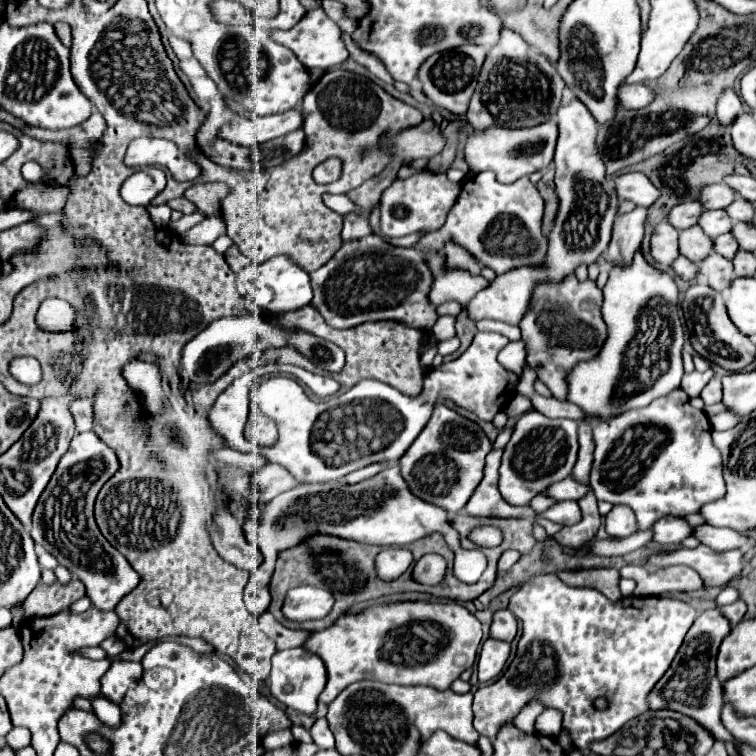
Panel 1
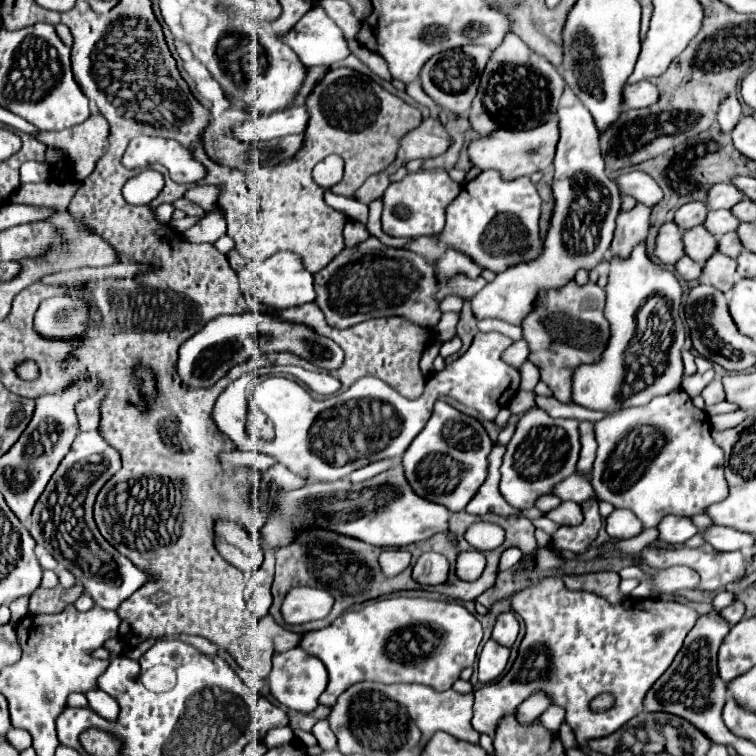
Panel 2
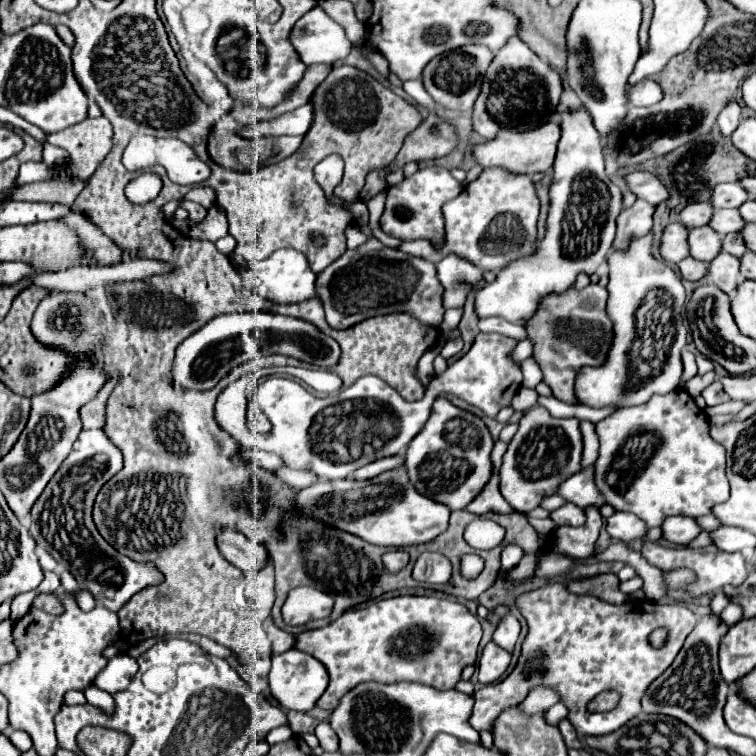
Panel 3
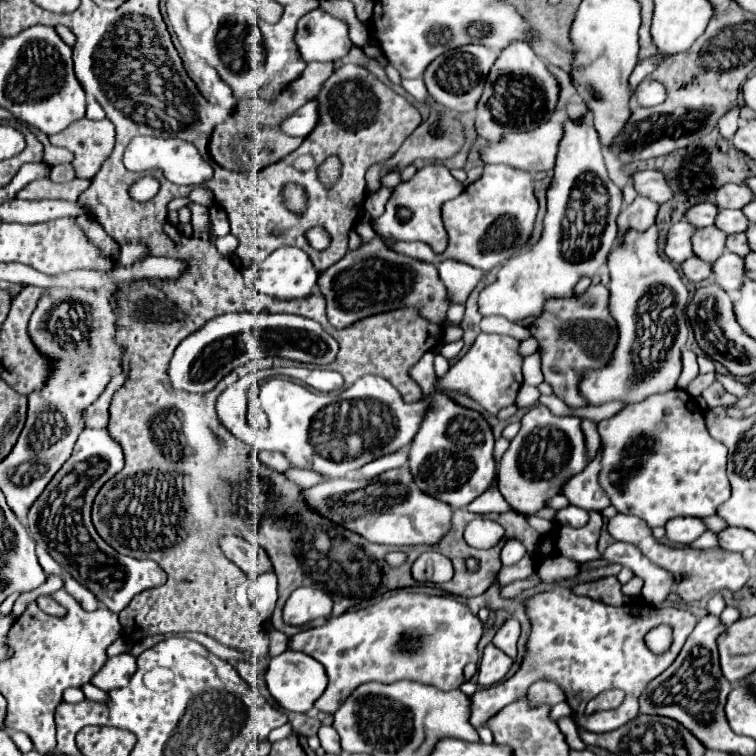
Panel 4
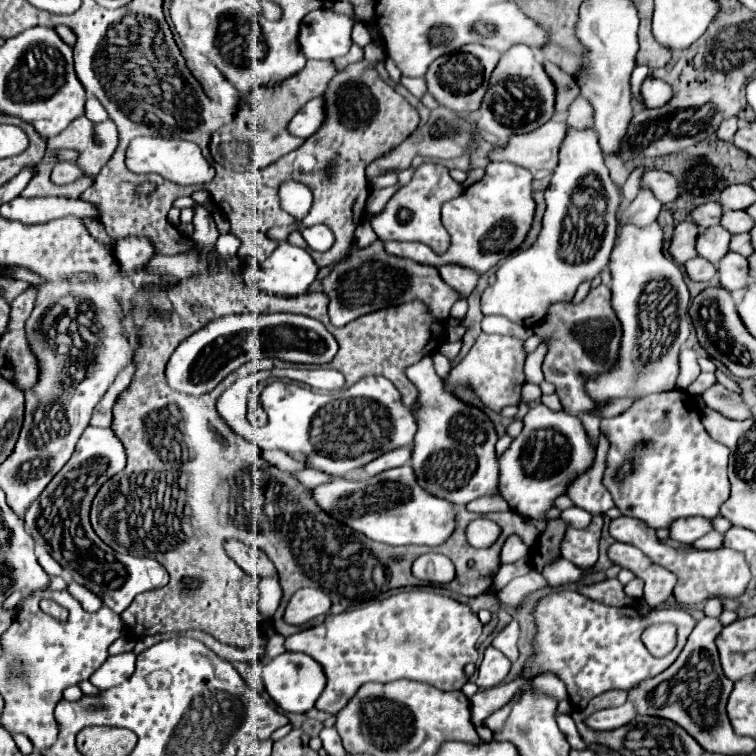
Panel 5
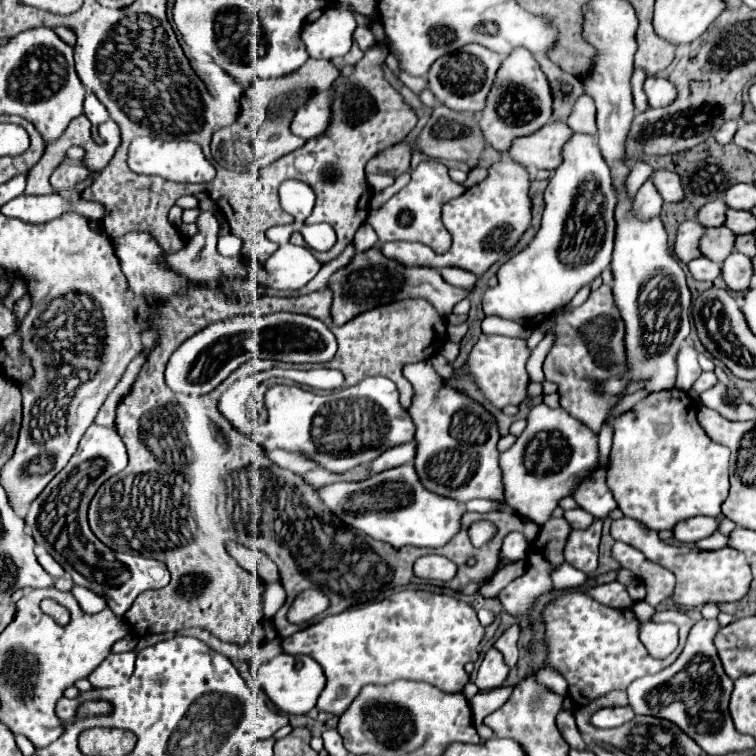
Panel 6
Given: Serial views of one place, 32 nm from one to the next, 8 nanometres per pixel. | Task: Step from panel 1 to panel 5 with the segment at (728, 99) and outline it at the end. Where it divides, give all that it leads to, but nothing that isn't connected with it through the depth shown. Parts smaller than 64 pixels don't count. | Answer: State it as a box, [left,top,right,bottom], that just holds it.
[716,118,736,142]

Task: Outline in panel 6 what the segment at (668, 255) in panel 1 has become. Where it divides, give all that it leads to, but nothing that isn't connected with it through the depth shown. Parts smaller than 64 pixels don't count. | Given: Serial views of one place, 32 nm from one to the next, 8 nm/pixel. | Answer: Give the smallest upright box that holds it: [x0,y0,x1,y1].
[676,220,704,262]

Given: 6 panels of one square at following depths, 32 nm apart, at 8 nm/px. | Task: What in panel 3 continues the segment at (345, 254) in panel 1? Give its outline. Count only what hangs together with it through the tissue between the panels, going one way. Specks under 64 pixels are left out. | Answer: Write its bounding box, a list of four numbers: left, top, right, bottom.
[316,238,444,328]

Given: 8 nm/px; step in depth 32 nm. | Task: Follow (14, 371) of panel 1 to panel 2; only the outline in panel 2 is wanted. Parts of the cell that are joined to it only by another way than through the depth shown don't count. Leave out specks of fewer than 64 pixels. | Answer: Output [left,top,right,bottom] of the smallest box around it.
[16,361,39,381]

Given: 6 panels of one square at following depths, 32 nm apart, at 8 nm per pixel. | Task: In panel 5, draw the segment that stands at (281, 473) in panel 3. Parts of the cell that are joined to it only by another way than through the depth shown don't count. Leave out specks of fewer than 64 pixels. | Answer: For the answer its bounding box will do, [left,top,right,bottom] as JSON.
[294,468,332,488]

